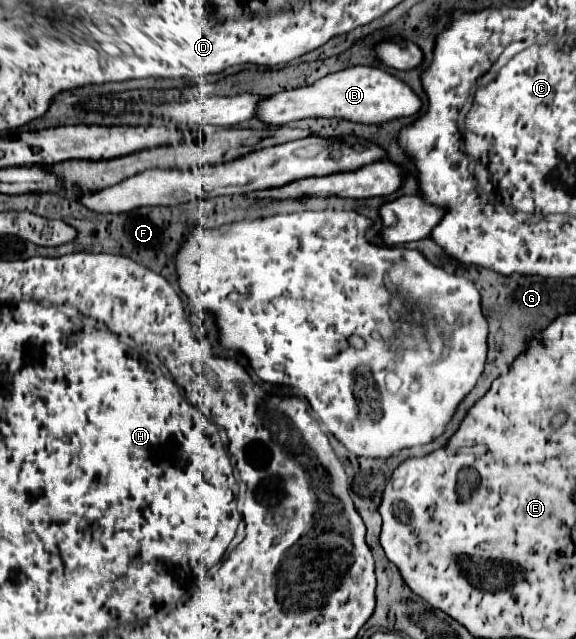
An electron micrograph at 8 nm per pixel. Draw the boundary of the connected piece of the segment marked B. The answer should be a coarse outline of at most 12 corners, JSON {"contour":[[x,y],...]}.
{"contour":[[351,66],[261,102],[257,118],[383,124],[423,100],[401,78]]}

